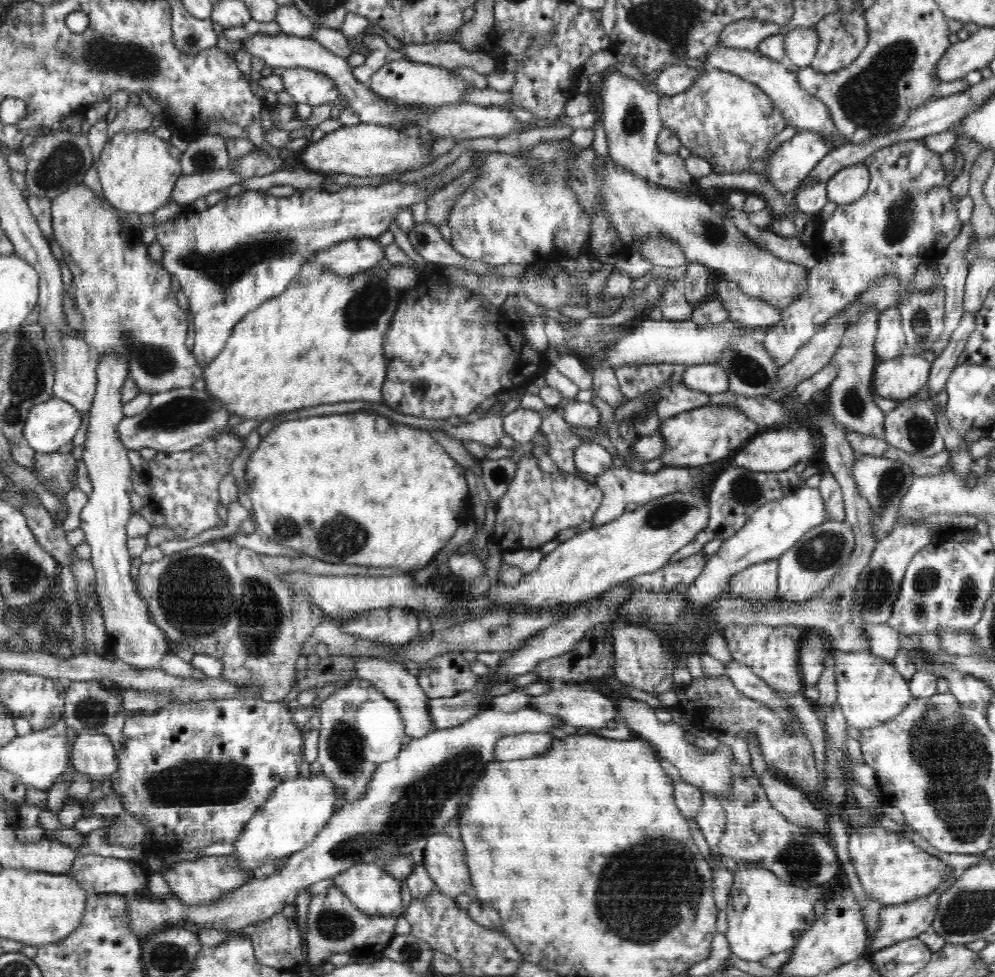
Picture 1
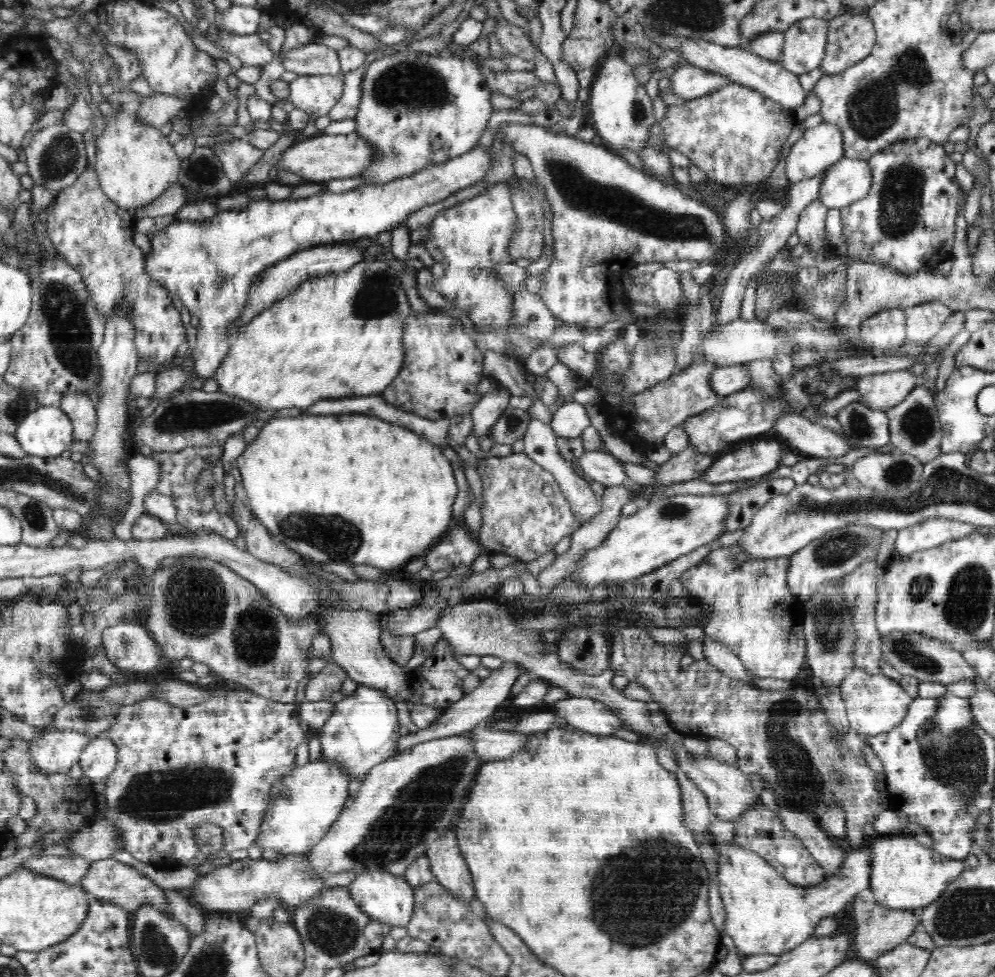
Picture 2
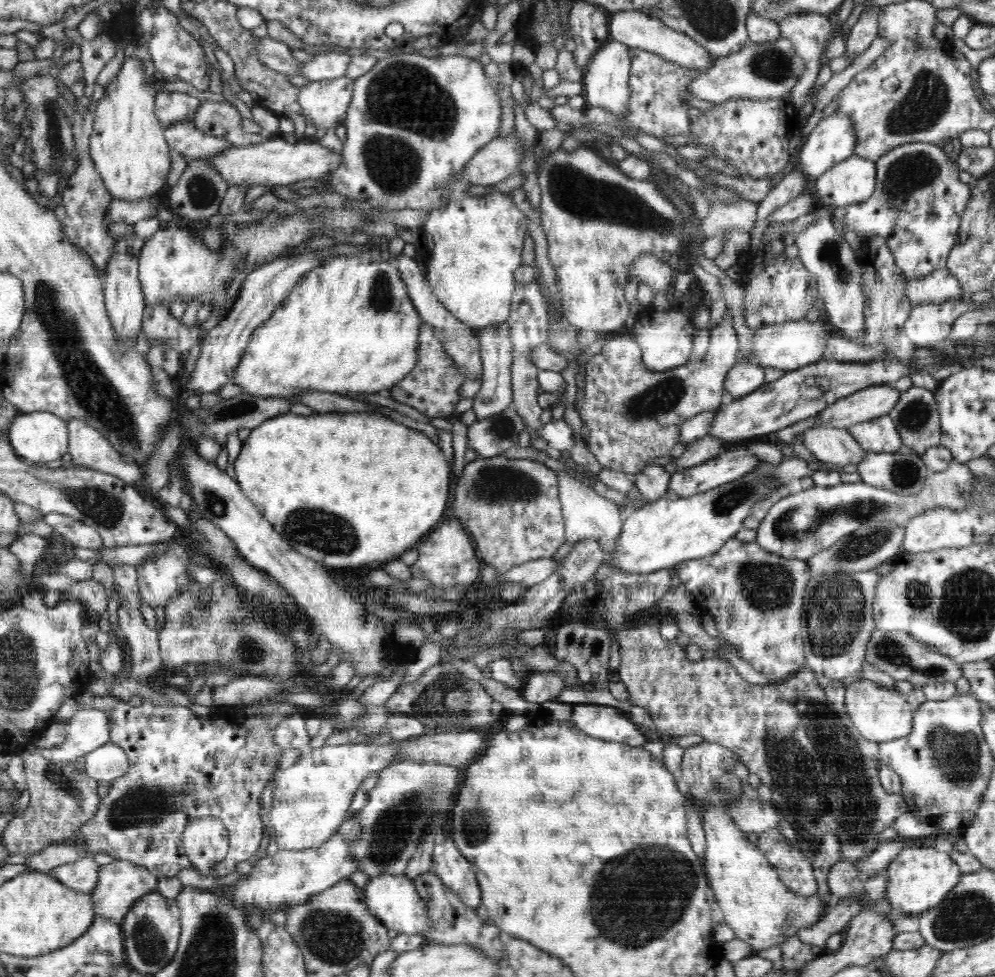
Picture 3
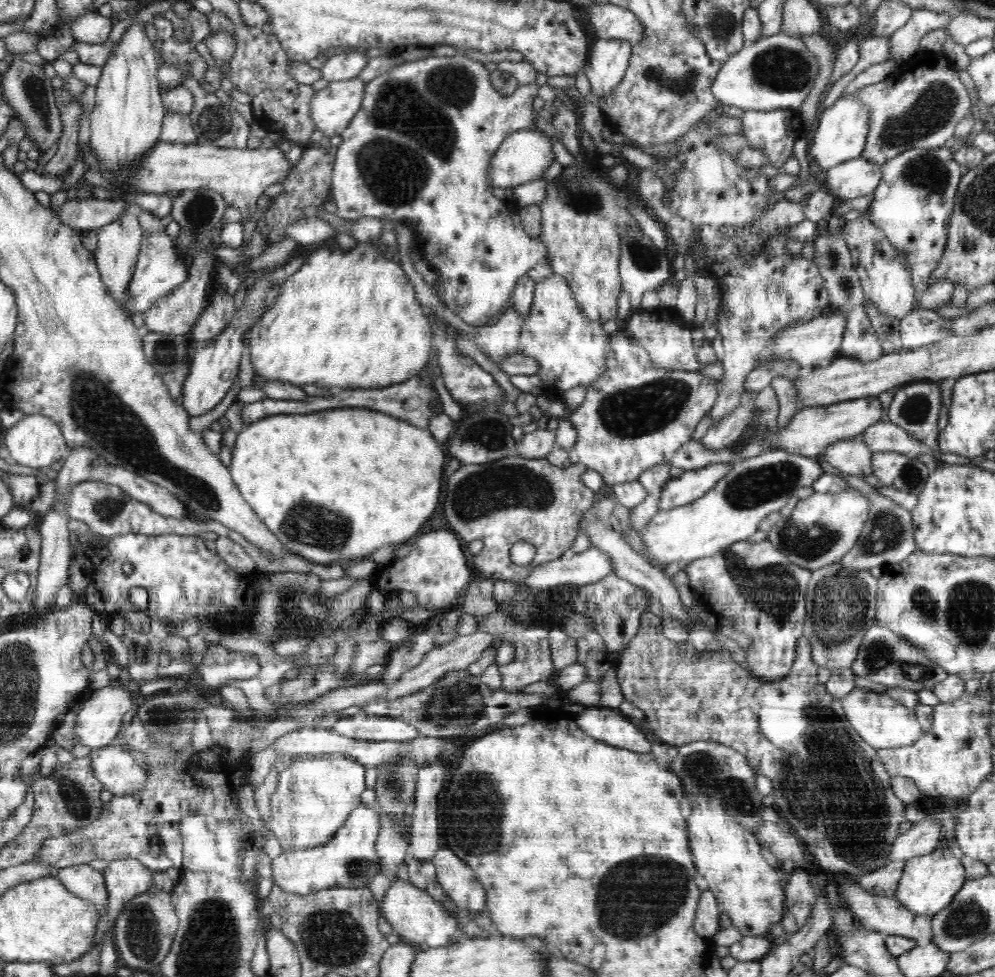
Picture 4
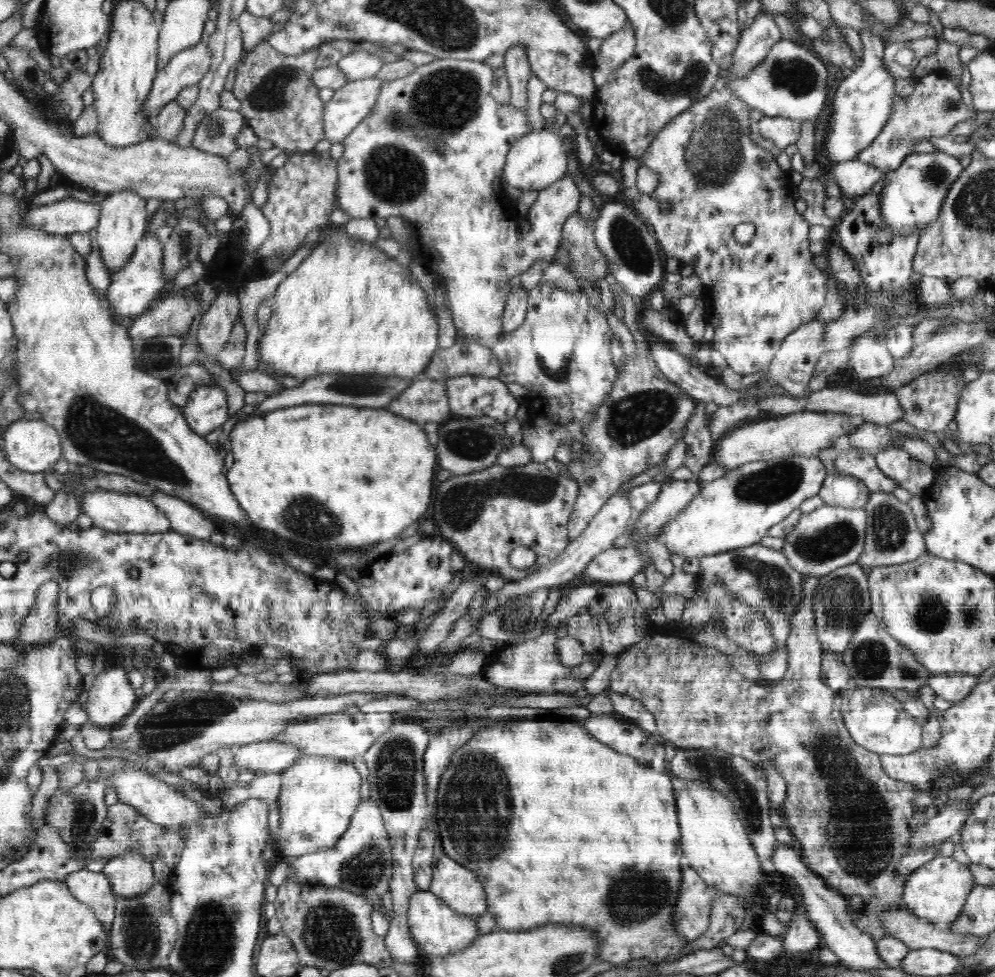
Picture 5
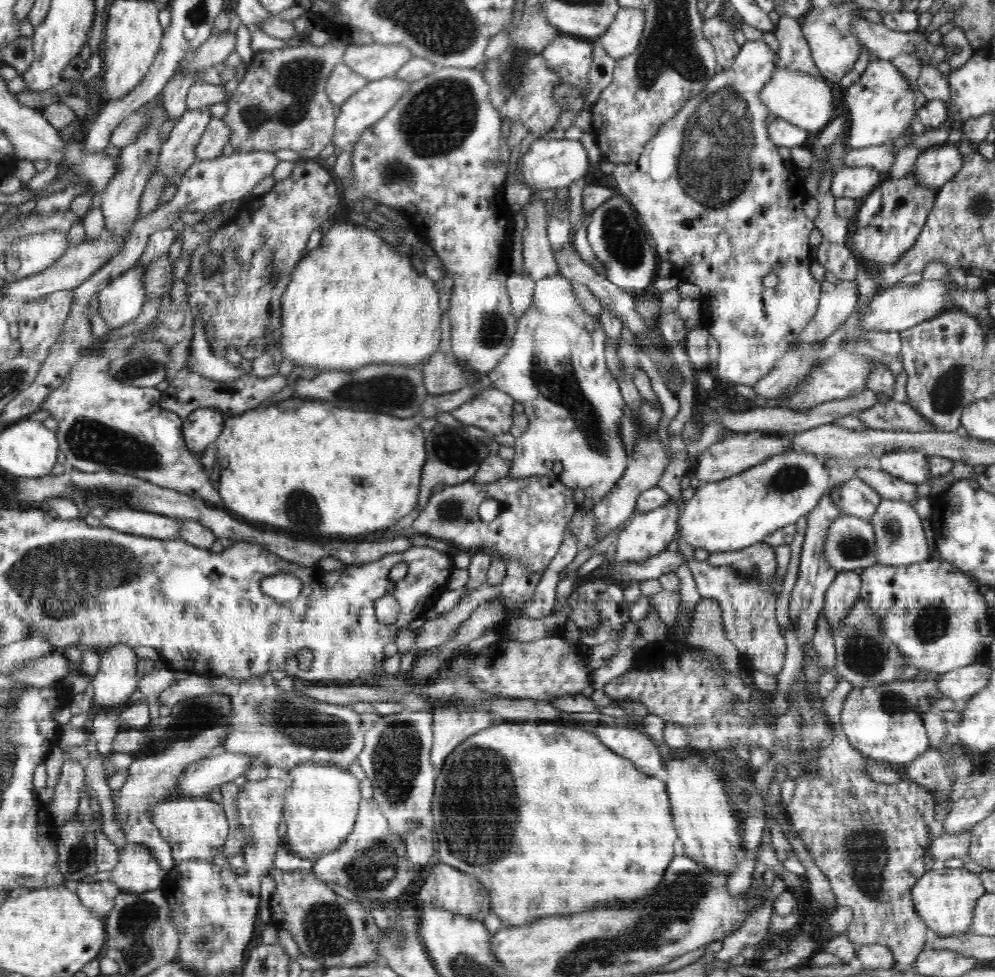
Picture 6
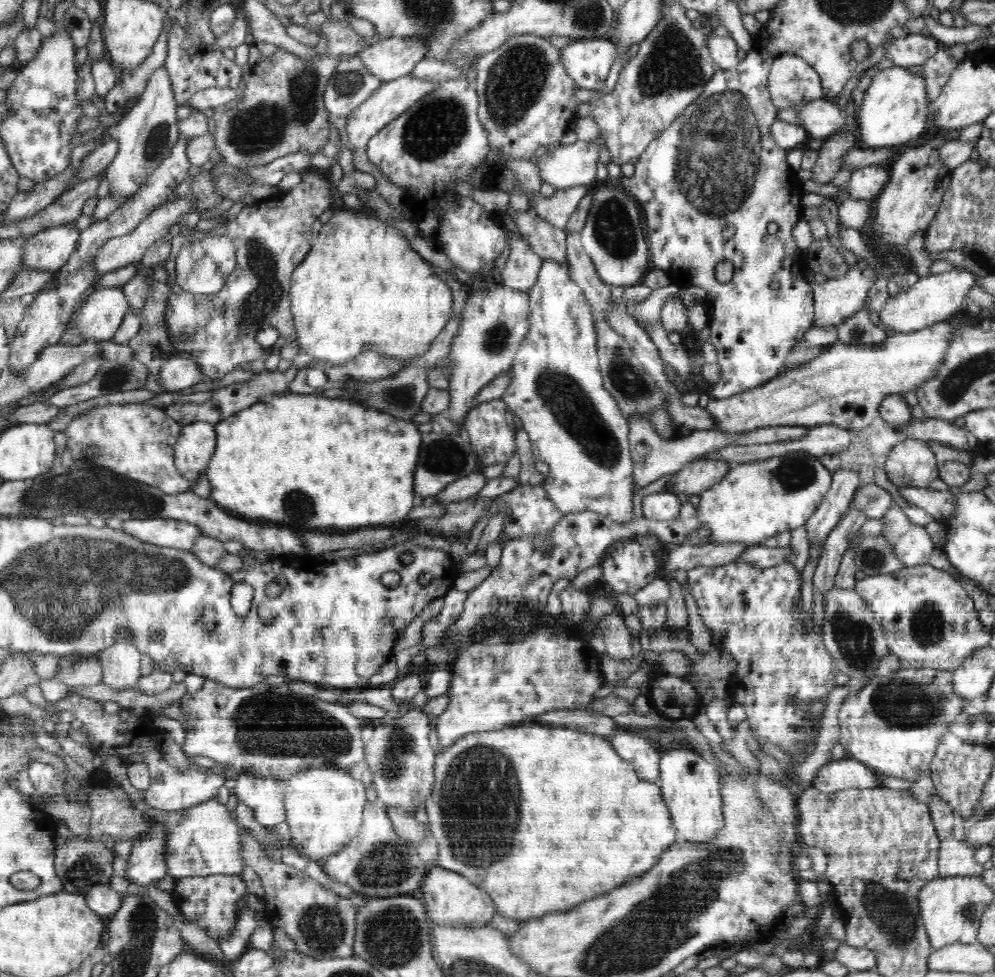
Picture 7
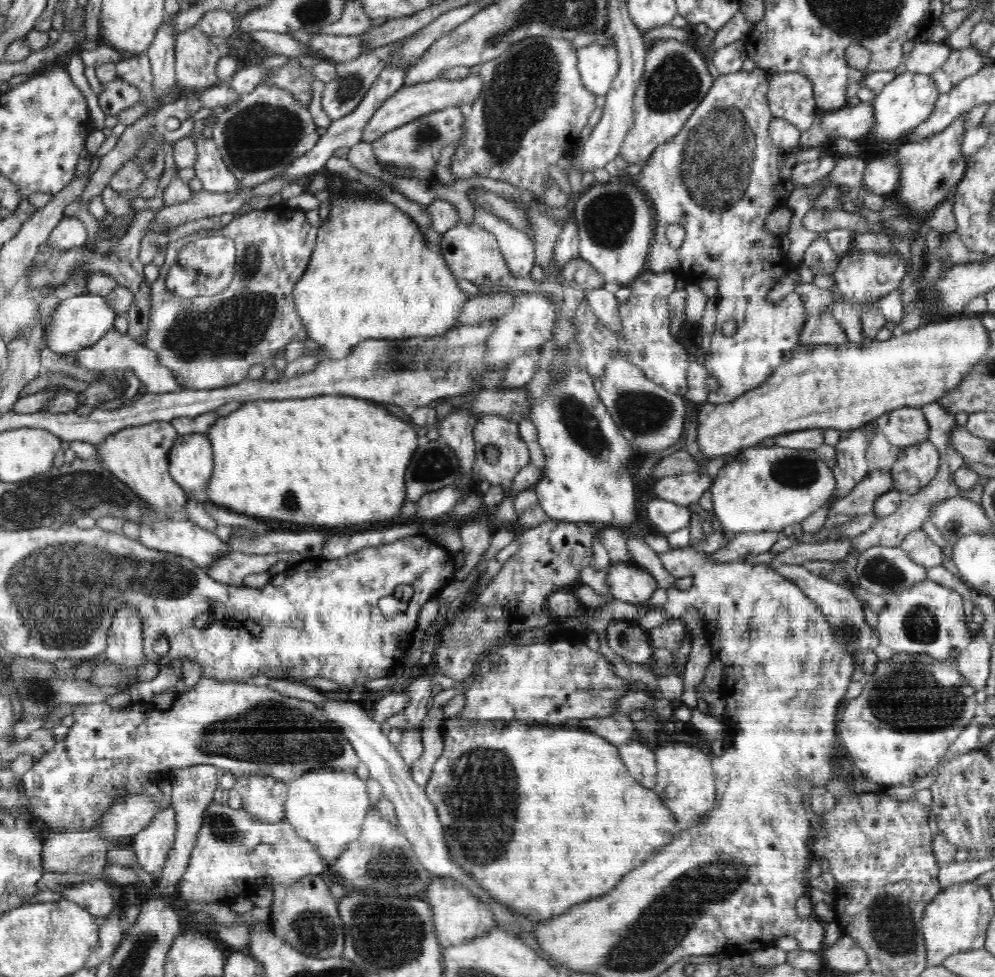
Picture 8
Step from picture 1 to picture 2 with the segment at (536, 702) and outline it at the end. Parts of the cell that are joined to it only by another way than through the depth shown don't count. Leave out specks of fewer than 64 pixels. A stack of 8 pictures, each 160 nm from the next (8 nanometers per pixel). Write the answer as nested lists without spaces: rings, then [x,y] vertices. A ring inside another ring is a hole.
[[[568,696],[554,704],[554,714],[565,718],[568,726],[602,737],[626,728],[614,711],[592,698]]]

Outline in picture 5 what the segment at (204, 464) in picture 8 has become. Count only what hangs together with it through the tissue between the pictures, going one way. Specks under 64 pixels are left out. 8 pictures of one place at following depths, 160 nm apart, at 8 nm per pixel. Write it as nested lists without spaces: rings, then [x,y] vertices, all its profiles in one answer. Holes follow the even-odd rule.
[[[218,384],[198,386],[190,394],[182,412],[188,426],[198,436],[205,437],[228,420],[227,394]]]

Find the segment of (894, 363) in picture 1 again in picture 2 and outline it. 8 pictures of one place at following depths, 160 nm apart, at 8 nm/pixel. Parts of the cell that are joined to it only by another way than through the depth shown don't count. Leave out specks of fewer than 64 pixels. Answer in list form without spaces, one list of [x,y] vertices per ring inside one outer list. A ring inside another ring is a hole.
[[[909,370],[894,371],[860,377],[855,390],[860,393],[860,404],[885,411],[902,402],[916,384],[920,384],[918,375]]]

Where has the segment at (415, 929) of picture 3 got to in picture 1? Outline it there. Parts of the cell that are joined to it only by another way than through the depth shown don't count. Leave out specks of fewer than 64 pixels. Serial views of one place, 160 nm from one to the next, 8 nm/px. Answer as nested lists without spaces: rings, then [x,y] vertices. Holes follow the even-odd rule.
[[[356,862],[348,870],[336,874],[334,886],[338,887],[363,913],[368,915],[399,917],[405,914],[401,884],[379,863]]]

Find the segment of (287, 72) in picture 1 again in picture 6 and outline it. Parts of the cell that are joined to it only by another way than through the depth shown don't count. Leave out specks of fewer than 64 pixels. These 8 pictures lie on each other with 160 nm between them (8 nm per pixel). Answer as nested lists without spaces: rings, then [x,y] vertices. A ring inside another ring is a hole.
[[[396,77],[370,81],[367,86],[350,96],[340,108],[340,115],[335,118],[333,143],[335,147],[352,155],[360,136],[367,129],[376,125],[407,94],[411,84]]]

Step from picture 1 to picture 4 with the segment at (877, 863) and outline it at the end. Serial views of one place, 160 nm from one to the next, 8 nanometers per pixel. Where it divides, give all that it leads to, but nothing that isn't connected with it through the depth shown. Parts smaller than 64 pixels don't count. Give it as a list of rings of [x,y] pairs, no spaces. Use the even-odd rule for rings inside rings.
[[[949,848],[934,850],[930,854],[908,858],[895,896],[908,910],[932,917],[954,900],[967,879],[961,859],[954,857]]]

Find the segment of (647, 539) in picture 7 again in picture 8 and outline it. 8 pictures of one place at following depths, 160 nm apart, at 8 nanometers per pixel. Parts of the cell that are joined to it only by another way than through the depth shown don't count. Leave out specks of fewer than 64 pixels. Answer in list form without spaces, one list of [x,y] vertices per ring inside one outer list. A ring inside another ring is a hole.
[[[635,562],[627,563],[614,563],[609,566],[609,574],[607,578],[607,584],[610,588],[613,599],[628,603],[628,604],[639,604],[640,606],[648,606],[650,598],[653,598],[654,592],[657,590],[657,583],[654,576],[650,575],[646,569],[642,569],[635,564]]]

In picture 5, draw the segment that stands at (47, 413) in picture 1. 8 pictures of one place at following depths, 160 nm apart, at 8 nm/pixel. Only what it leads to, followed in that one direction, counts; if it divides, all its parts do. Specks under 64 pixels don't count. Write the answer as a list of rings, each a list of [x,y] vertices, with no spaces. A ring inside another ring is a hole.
[[[43,418],[7,424],[1,442],[10,464],[24,472],[49,471],[63,458],[61,438]]]

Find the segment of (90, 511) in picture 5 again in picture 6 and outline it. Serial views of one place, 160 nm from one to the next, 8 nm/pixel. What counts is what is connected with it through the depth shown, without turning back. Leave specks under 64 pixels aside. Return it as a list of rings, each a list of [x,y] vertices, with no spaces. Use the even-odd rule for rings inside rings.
[[[118,507],[118,510],[108,510],[100,522],[123,533],[162,540],[179,538],[180,532],[180,521],[176,518],[131,508]]]

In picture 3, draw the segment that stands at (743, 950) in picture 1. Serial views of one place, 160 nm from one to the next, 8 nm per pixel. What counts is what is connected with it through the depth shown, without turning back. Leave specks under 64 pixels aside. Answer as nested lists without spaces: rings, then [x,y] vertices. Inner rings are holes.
[[[705,810],[700,814],[706,835],[706,848],[701,860],[709,887],[713,890],[718,916],[734,931],[736,938],[760,952],[771,946],[782,944],[788,937],[794,936],[798,929],[816,924],[828,912],[827,904],[817,896],[794,894],[779,877],[776,868],[770,864],[765,854],[751,843],[745,832],[738,828],[730,813],[716,814]],[[899,837],[893,841],[882,842],[881,846],[876,848],[868,858],[855,863],[856,868],[860,871],[860,876],[866,879],[868,875],[886,871],[888,864],[894,862],[894,858],[898,858],[900,851],[913,842],[916,842],[916,840],[905,839],[903,837]]]

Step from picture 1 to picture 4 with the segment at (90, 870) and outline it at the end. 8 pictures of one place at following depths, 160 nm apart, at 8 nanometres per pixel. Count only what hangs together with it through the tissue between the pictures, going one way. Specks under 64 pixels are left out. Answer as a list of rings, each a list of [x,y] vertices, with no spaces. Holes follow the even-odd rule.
[[[132,857],[109,862],[102,874],[108,891],[108,906],[106,914],[99,916],[95,940],[102,940],[105,931],[112,928],[125,902],[149,891],[153,885],[152,871]]]

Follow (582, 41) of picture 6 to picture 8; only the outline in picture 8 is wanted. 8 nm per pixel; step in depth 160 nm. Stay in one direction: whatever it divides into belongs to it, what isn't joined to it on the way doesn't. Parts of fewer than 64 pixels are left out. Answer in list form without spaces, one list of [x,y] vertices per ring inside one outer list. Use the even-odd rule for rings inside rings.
[[[592,43],[577,48],[576,56],[578,59],[577,67],[584,87],[596,96],[606,96],[612,87],[614,78],[618,75],[619,62],[616,47],[613,44],[600,46],[598,43]]]

